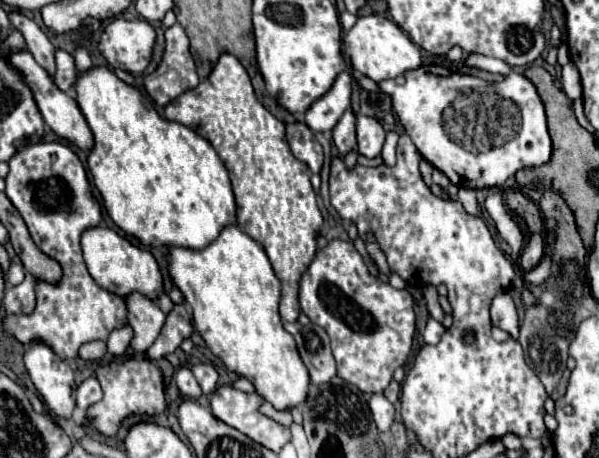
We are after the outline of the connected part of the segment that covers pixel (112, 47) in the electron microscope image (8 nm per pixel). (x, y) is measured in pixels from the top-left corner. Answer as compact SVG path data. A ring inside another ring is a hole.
M114 19L112 23L108 23L102 31L98 49L104 55L104 59L108 61L108 65L112 69L120 67L124 71L130 73L142 73L146 69L146 65L150 63L150 55L152 55L152 45L154 45L154 29L146 23L146 21L128 21L128 19Z

